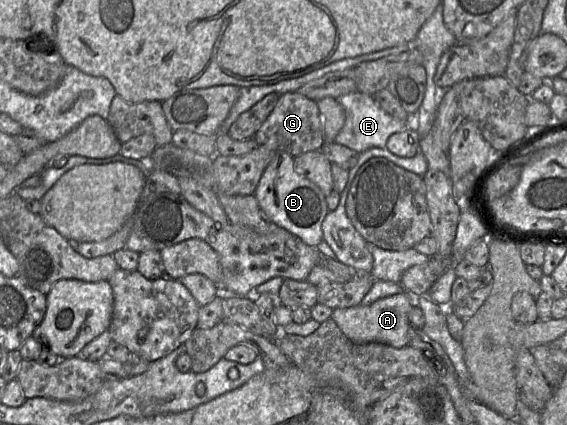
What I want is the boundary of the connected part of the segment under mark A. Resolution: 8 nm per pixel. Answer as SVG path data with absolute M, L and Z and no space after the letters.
M406 292L385 297L370 305L356 305L348 308L333 309L331 318L342 333L353 343L363 344L378 342L395 348L409 344L408 330L411 326L409 313L414 306L415 298Z

